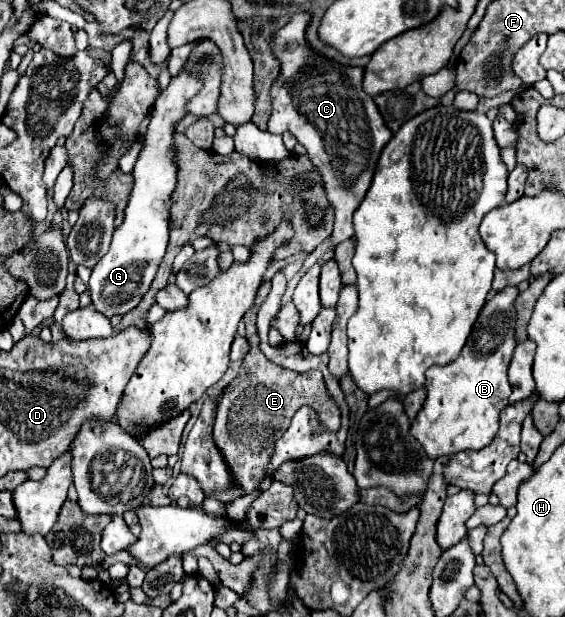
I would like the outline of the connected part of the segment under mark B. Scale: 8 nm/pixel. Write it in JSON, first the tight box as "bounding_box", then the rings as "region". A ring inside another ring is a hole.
{"bounding_box":[411,286,519,458],"region":[[[507,286],[497,292],[483,306],[459,358],[447,366],[431,366],[427,370],[427,400],[417,418],[411,422],[411,434],[423,444],[427,456],[439,458],[461,450],[479,450],[495,438],[499,414],[511,396],[507,364],[517,346],[515,296],[519,296],[515,286]]]}

